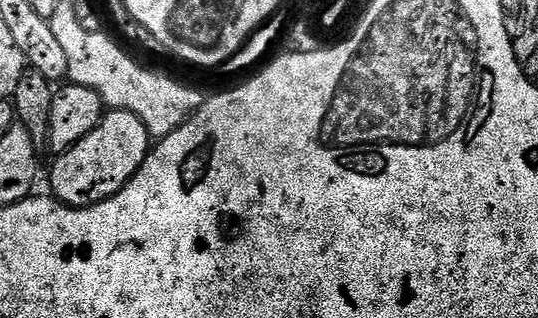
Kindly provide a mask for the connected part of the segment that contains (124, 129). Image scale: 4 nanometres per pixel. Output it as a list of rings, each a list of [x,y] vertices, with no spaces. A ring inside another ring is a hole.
[[[111,110],[104,113],[103,119],[99,121],[97,128],[93,128],[93,132],[89,132],[89,136],[85,136],[56,157],[59,159],[51,170],[50,193],[66,206],[92,206],[101,200],[112,198],[114,194],[121,192],[121,188],[125,188],[125,184],[129,184],[131,177],[139,171],[152,145],[151,134],[145,128],[145,124],[141,124],[141,120],[133,116],[133,112]]]

